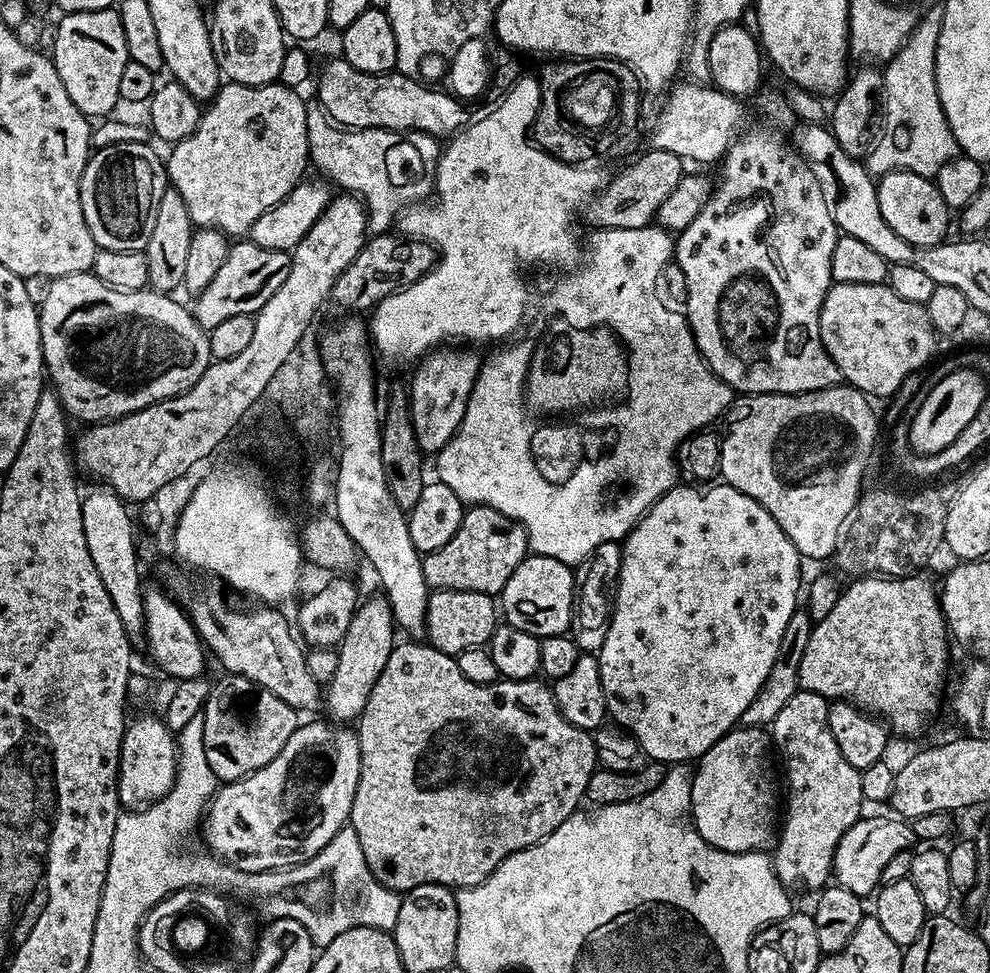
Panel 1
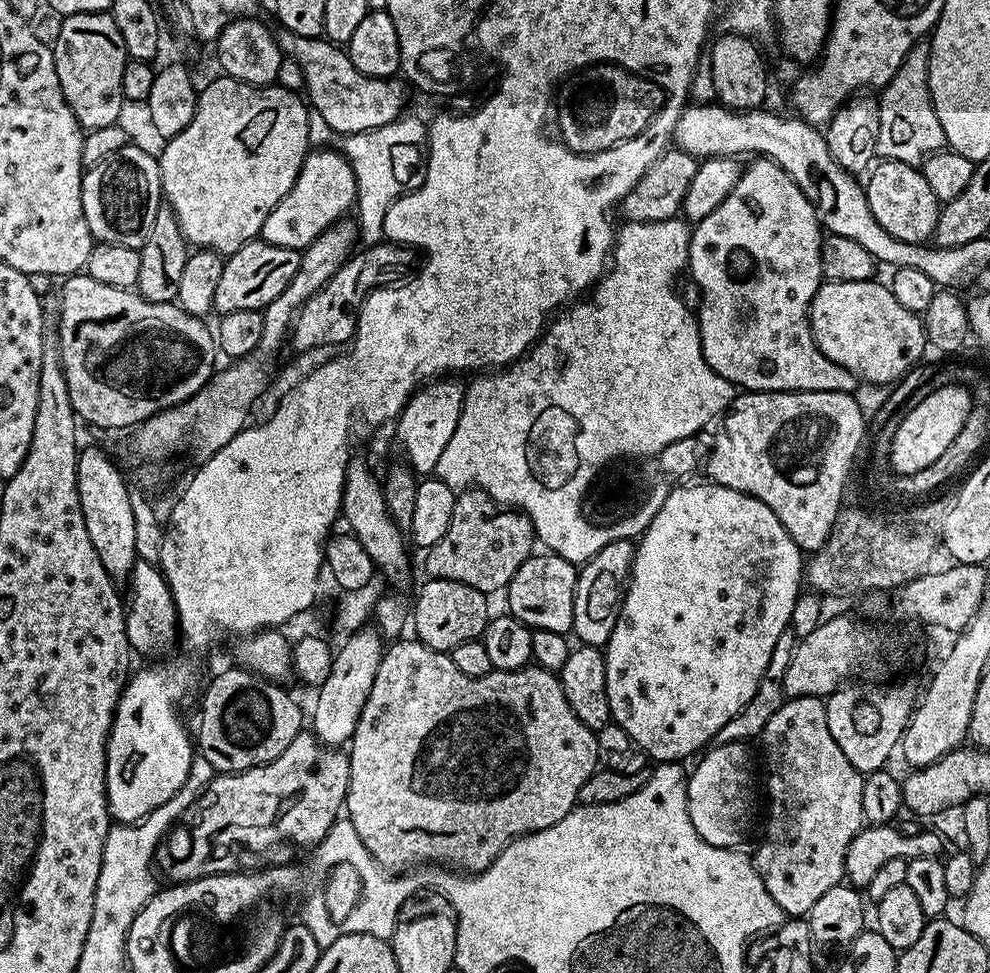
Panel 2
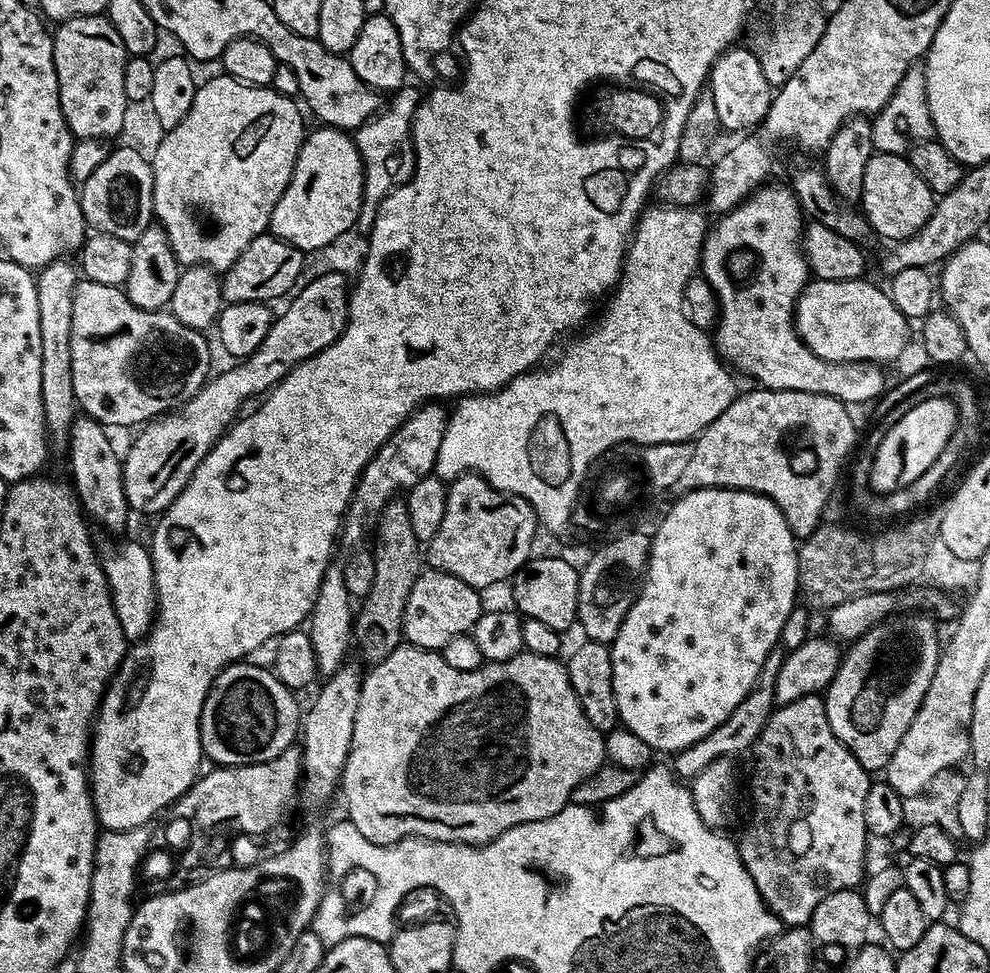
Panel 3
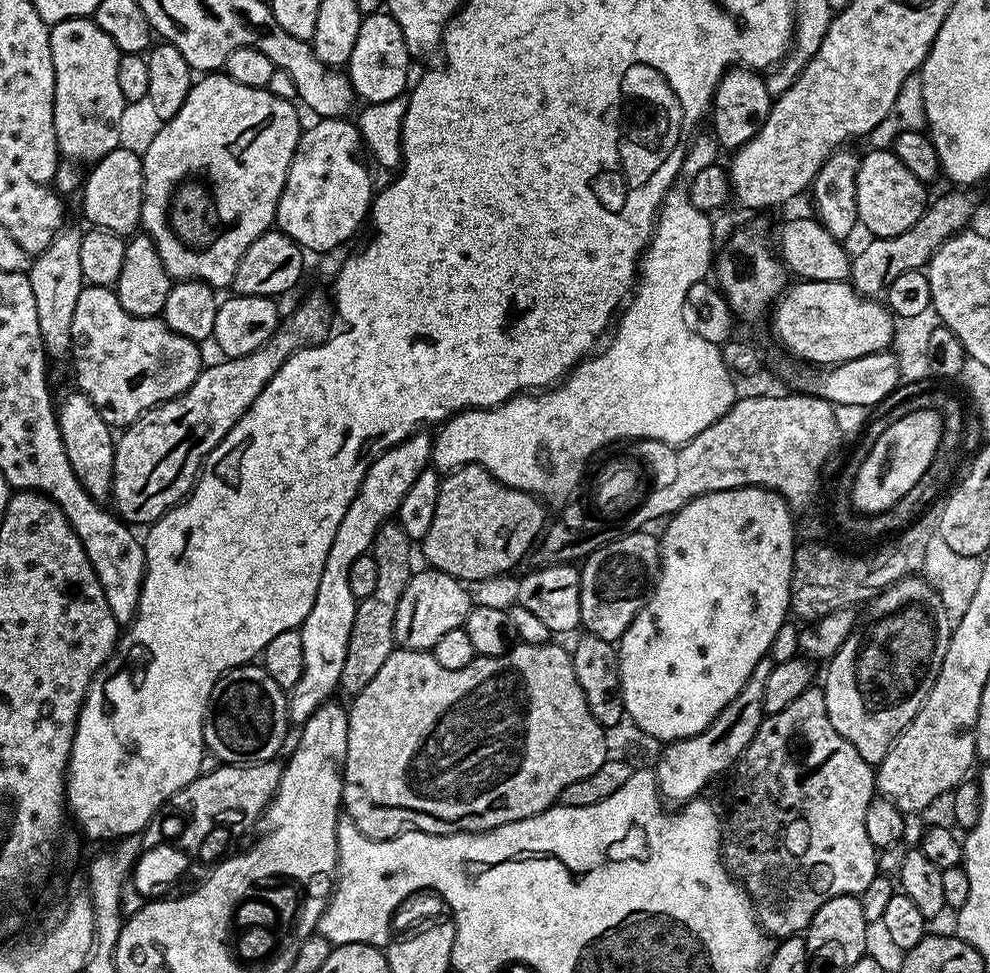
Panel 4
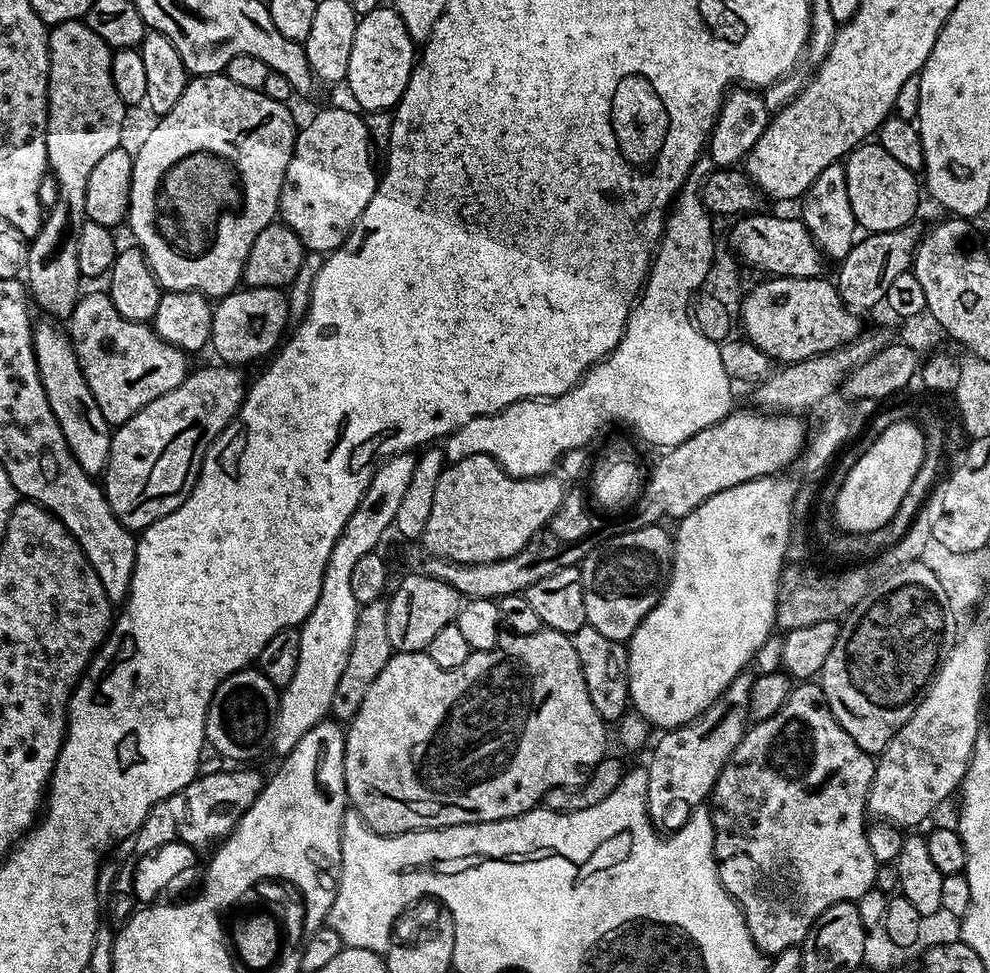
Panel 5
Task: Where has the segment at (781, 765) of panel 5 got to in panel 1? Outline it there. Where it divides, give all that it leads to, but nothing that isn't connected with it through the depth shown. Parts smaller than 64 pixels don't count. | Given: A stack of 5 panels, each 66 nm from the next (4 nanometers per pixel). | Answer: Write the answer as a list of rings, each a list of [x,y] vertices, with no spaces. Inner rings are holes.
[[[801,690],[794,694],[794,698],[790,698],[790,702],[786,702],[786,706],[782,706],[778,718],[774,718],[770,725],[770,740],[775,747],[776,744],[780,747],[780,756],[784,759],[784,776],[788,779],[788,808],[786,804],[782,812],[783,820],[774,844],[776,852],[771,853],[772,867],[775,868],[780,883],[789,890],[820,890],[829,883],[834,850],[842,834],[846,834],[846,830],[850,830],[850,826],[854,826],[854,822],[861,819],[860,804],[865,803],[860,781],[861,769],[850,766],[850,762],[842,758],[838,742],[834,742],[834,734],[830,734],[829,707],[828,697]]]

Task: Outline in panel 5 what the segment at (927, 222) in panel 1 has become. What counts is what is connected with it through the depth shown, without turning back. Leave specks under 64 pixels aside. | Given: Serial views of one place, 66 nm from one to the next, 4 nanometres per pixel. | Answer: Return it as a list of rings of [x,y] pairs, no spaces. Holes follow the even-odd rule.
[[[880,143],[859,144],[854,151],[848,153],[843,166],[846,170],[846,194],[850,194],[850,207],[854,210],[857,225],[865,233],[898,230],[917,219],[916,211],[920,208],[920,192],[922,196],[921,181],[917,173],[906,170],[906,166],[900,165],[891,154],[886,154],[886,150],[882,150]]]

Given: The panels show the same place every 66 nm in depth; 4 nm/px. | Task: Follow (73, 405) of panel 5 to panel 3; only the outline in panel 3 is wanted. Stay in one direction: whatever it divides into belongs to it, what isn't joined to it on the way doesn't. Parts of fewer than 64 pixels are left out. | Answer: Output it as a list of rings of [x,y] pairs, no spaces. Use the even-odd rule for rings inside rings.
[[[83,414],[77,415],[72,429],[68,435],[68,447],[66,455],[68,455],[68,468],[72,471],[70,483],[76,493],[76,498],[80,502],[80,507],[84,509],[87,519],[93,525],[101,524],[108,532],[120,532],[124,528],[124,523],[130,517],[130,509],[126,502],[126,494],[124,493],[124,466],[122,463],[121,453],[116,453],[116,448],[112,445],[112,440],[108,437],[109,429],[105,425],[99,424],[97,420]]]

